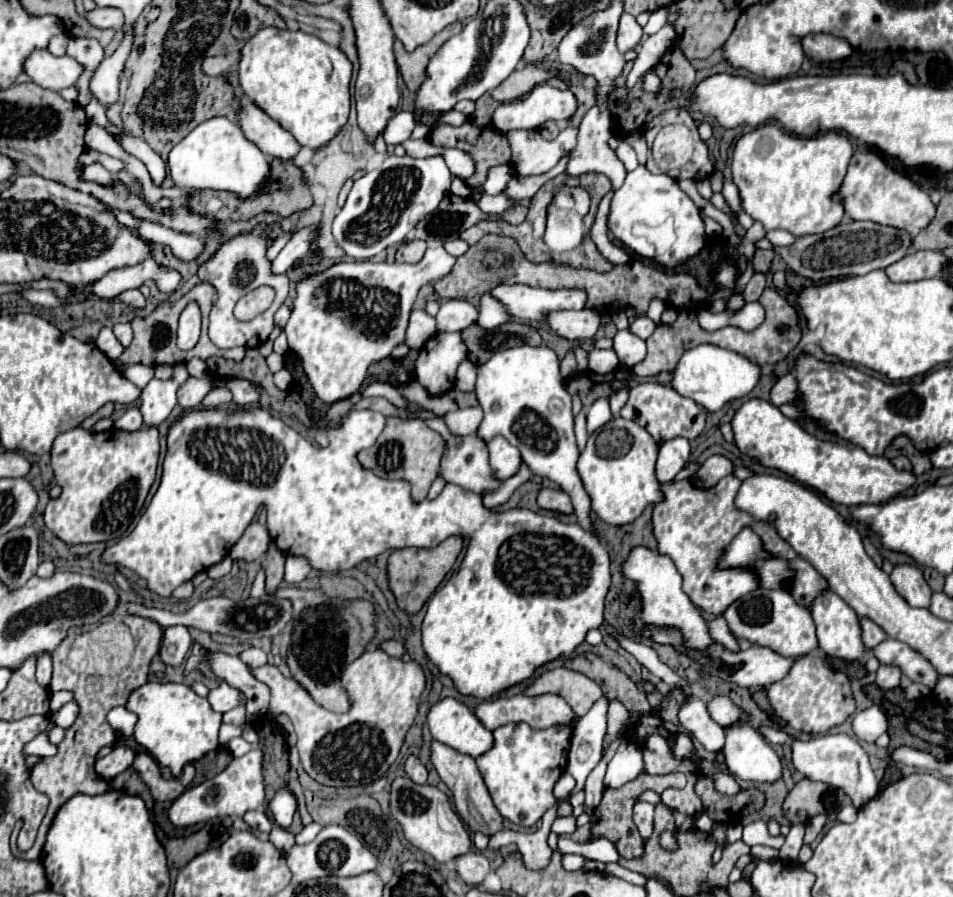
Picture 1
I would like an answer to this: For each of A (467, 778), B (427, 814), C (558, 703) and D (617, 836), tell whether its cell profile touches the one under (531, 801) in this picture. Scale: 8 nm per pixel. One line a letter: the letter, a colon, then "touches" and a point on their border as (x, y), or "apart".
A: touches (487, 789)
B: apart
C: touches (530, 725)
D: apart

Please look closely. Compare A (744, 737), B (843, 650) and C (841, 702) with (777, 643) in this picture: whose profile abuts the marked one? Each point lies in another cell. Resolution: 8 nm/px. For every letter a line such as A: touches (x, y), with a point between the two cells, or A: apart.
A: apart
B: touches (815, 629)
C: touches (806, 653)

